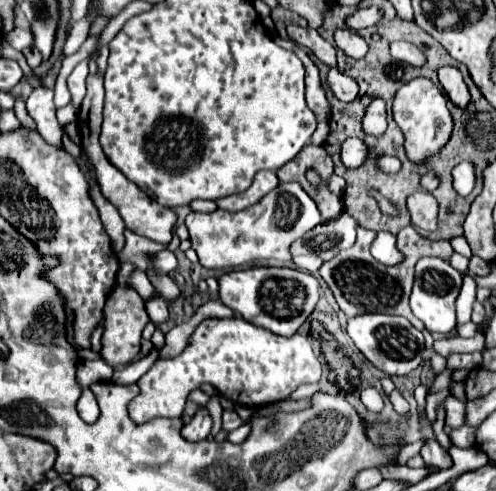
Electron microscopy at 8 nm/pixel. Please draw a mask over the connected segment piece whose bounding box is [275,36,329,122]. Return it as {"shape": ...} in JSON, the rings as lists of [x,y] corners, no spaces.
{"shape":[[[275,36],[275,42],[281,46],[281,48],[293,48],[293,52],[301,58],[301,62],[305,64],[305,100],[307,100],[307,106],[311,108],[311,112],[317,116],[317,120],[327,120],[329,118],[329,102],[325,98],[325,90],[321,86],[321,80],[319,80],[319,70],[317,66],[311,62],[311,58],[307,56],[305,50],[301,50],[295,42],[291,40],[283,40],[279,36]]]}

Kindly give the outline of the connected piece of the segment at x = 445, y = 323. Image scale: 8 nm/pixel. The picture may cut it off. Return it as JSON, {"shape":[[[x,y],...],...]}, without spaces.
{"shape":[[[421,258],[415,266],[415,284],[411,292],[411,310],[431,332],[449,332],[455,328],[455,300],[461,290],[461,272],[447,260]]]}

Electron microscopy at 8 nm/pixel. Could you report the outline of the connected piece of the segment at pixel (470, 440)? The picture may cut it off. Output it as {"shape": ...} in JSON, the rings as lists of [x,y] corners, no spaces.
{"shape":[[[463,425],[452,430],[449,436],[454,446],[468,448],[476,442],[476,431],[477,427]]]}

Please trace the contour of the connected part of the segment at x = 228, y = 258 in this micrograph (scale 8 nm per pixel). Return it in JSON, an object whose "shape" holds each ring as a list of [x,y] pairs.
{"shape":[[[299,182],[279,184],[273,192],[265,194],[257,204],[241,212],[215,210],[211,214],[191,212],[185,218],[189,228],[191,248],[197,252],[199,262],[205,268],[235,268],[251,260],[289,260],[289,246],[293,240],[301,238],[307,230],[321,224],[321,214],[317,204],[301,188]]]}

